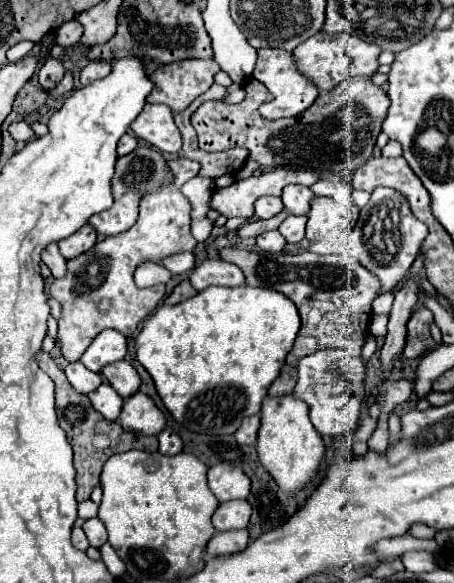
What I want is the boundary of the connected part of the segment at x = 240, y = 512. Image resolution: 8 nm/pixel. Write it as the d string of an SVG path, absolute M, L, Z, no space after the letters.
M231 500L231 502L223 502L215 516L213 516L213 524L219 532L225 530L239 530L239 528L247 528L251 518L251 506L247 500Z

